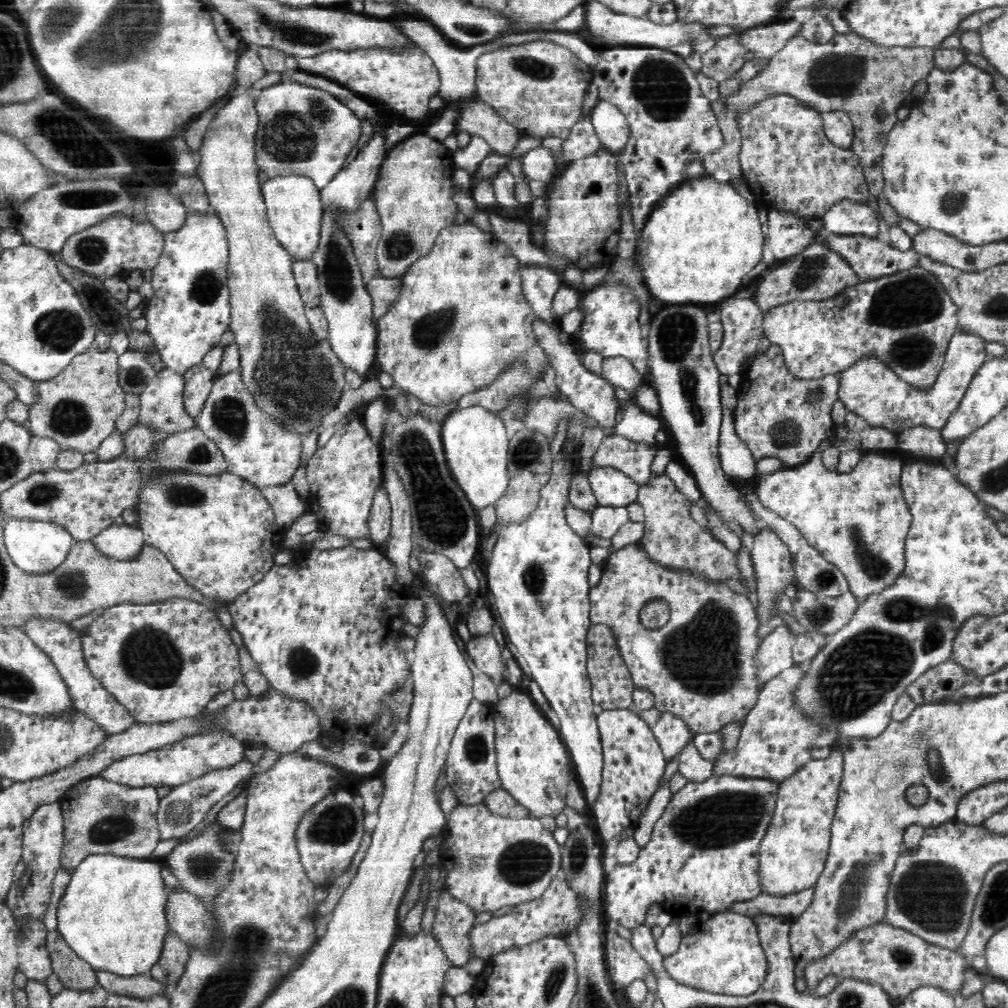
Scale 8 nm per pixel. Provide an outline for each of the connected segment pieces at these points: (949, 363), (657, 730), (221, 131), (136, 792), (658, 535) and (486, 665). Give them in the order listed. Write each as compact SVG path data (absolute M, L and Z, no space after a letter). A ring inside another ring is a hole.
M958 328L950 339L945 361L930 390L921 390L904 382L890 366L876 355L854 362L850 368L839 373L840 386L837 392L847 411L854 412L868 421L870 427L882 427L897 433L913 426L926 425L942 430L950 414L958 408L977 370L986 363L986 340Z
M662 712L659 720L651 726L651 730L668 760L674 758L686 744L693 741L695 735L685 720L672 715L671 712Z
M238 91L228 104L216 113L204 133L198 148L199 165L195 170L204 185L209 203L221 218L227 232L229 261L227 285L230 293L231 318L229 328L235 334L235 343L240 351L240 374L246 389L254 395L254 402L271 420L278 421L282 429L305 437L313 428L318 428L322 418L332 410L343 393L346 367L338 360L331 344L323 342L312 331L305 315L307 308L302 302L297 282L293 275L293 258L278 242L267 219L258 163L256 163L255 136L259 116L255 108L256 92Z
M100 774L78 781L60 798L64 819L62 869L73 870L95 854L128 858L151 858L162 837L157 823L160 799L156 787L138 788L110 782Z
M666 474L651 478L647 485L642 485L638 489L637 502L645 513L644 534L640 541L650 559L666 569L674 569L676 574L691 574L696 578L703 578L703 582L722 585L722 582L728 582L730 576L738 576L740 583L736 584L746 586L746 579L737 567L736 553L714 538L710 531L696 524L696 520L688 512L686 496L678 492Z
M491 634L474 636L464 644L466 654L471 658L473 669L480 669L496 684L504 682L504 659L500 658L498 643Z

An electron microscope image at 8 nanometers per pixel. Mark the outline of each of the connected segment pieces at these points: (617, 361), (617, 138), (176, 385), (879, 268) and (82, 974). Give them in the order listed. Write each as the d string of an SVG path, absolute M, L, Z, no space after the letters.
M623 356L604 358L601 376L614 386L630 392L644 384L643 375L634 368L629 358Z
M600 101L588 119L602 141L603 148L619 155L629 139L630 129L625 114L616 106Z
M168 367L162 369L139 394L139 424L164 434L196 427L196 418L185 411L184 389L183 374Z
M822 229L815 233L815 242L825 244L825 246L838 251L840 256L844 257L850 263L850 267L854 269L858 275L859 282L866 280L880 278L882 275L886 276L894 274L895 272L906 270L915 267L919 263L919 255L914 249L907 251L888 246L886 242L880 238L868 238L866 236L843 236L843 234L836 234L826 229Z
M58 930L47 932L47 950L53 973L58 976L64 989L92 990L99 985L96 970L70 949Z

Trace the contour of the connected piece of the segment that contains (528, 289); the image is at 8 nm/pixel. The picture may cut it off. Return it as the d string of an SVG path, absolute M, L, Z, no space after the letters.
M524 266L520 268L522 290L530 308L538 320L552 324L556 314L552 314L553 298L565 285L562 274L548 267Z

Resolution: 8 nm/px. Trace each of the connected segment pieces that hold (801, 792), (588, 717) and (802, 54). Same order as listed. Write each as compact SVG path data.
M834 746L828 758L812 759L794 774L779 782L775 813L759 846L758 880L763 893L784 896L814 887L818 882L829 854L831 824L837 807L843 770L844 755Z
M562 450L554 457L556 460L553 462L551 470L550 481L541 490L540 501L538 507L528 519L524 519L522 522L510 522L506 526L502 526L499 531L498 539L492 550L492 557L489 559L488 567L486 568L486 581L488 581L488 589L496 598L495 605L493 606L494 612L501 619L504 632L509 640L509 646L515 651L520 661L524 662L524 667L527 669L527 673L530 678L536 684L539 684L544 696L546 696L552 710L558 715L560 720L559 733L562 740L565 742L566 748L569 751L571 764L574 766L573 772L576 773L578 781L581 783L581 788L585 792L585 799L588 805L592 806L593 802L597 800L601 792L601 772L603 769L603 752L601 745L601 735L599 734L597 716L594 713L594 703L591 698L591 682L587 674L587 632L592 626L589 614L590 614L590 584L588 579L589 568L592 565L592 558L589 555L590 545L584 544L584 539L580 535L576 534L570 526L567 525L566 515L564 515L564 508L566 508L566 498L568 498L568 486L570 486L570 478L572 474L576 472L576 468L570 466L570 454L562 454Z
M836 34L831 42L814 43L800 36L793 37L786 43L772 58L769 58L767 65L761 68L756 76L751 80L741 82L736 94L728 96L723 104L728 110L726 113L717 116L720 124L724 145L717 152L710 153L701 165L706 169L707 176L712 177L717 168L727 170L732 177L743 178L741 176L741 166L738 160L738 153L741 147L742 135L738 128L738 114L752 109L758 102L774 97L775 95L789 95L798 98L804 104L813 108L816 112L827 113L830 111L842 111L849 115L854 123L855 138L851 144L860 159L865 181L873 201L876 196L883 192L883 148L887 143L887 136L893 126L897 124L896 111L903 107L904 100L911 97L914 84L921 78L925 78L934 64L935 49L921 46L921 48L882 48L882 45L874 45L867 42L866 38L856 34Z

